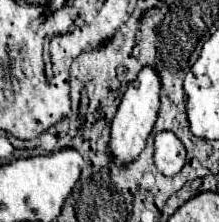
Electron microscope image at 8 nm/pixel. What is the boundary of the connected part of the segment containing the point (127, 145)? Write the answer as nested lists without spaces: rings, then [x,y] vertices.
[[[146,65],[138,77],[128,85],[124,97],[122,97],[122,103],[118,107],[118,113],[116,117],[112,119],[112,141],[110,141],[110,151],[112,151],[112,157],[114,161],[118,161],[118,165],[124,165],[124,163],[130,163],[134,161],[140,151],[144,149],[146,145],[146,139],[156,123],[156,117],[158,117],[158,109],[160,109],[160,87],[162,87],[162,81],[160,81],[160,75],[154,67]]]

